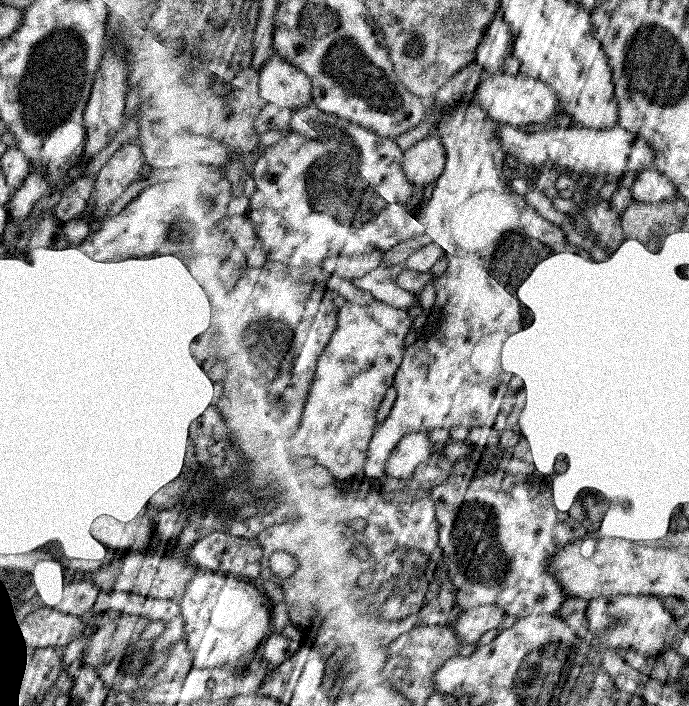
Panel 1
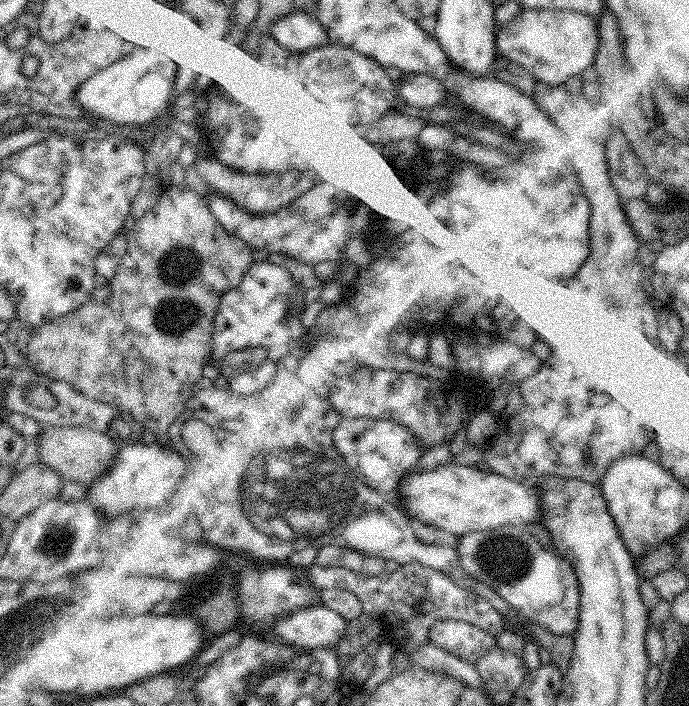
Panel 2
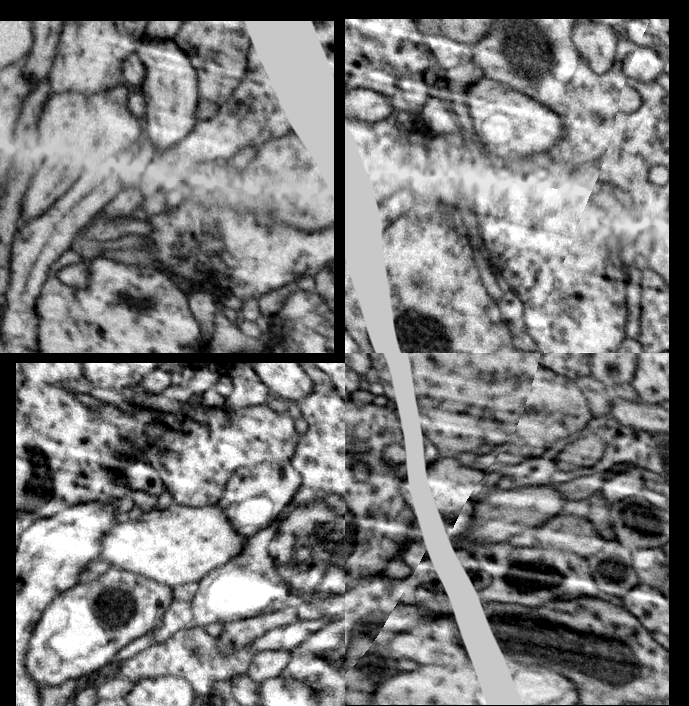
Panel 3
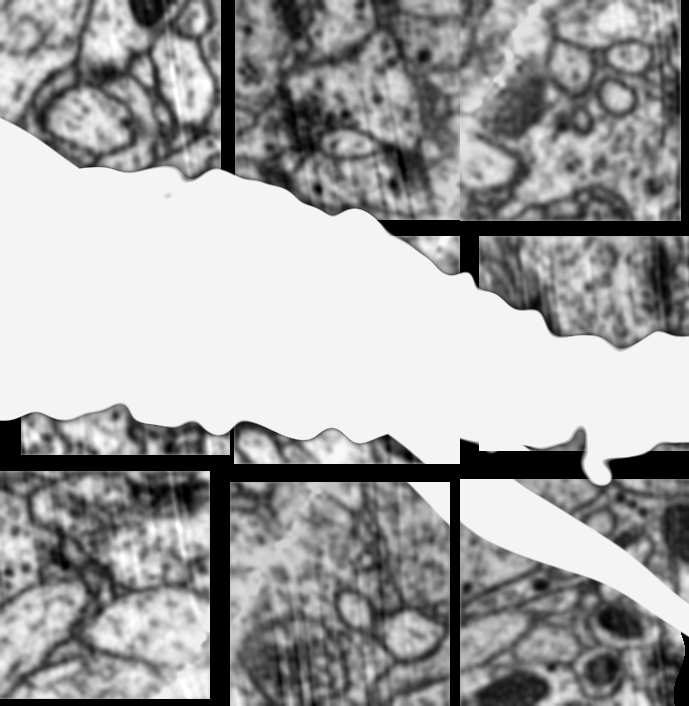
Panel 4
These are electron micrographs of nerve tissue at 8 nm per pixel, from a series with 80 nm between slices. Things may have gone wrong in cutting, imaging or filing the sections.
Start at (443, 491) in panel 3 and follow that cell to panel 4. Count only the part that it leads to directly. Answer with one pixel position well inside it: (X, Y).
(406, 635)

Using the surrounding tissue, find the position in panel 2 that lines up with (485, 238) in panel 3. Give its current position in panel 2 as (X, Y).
(124, 204)

